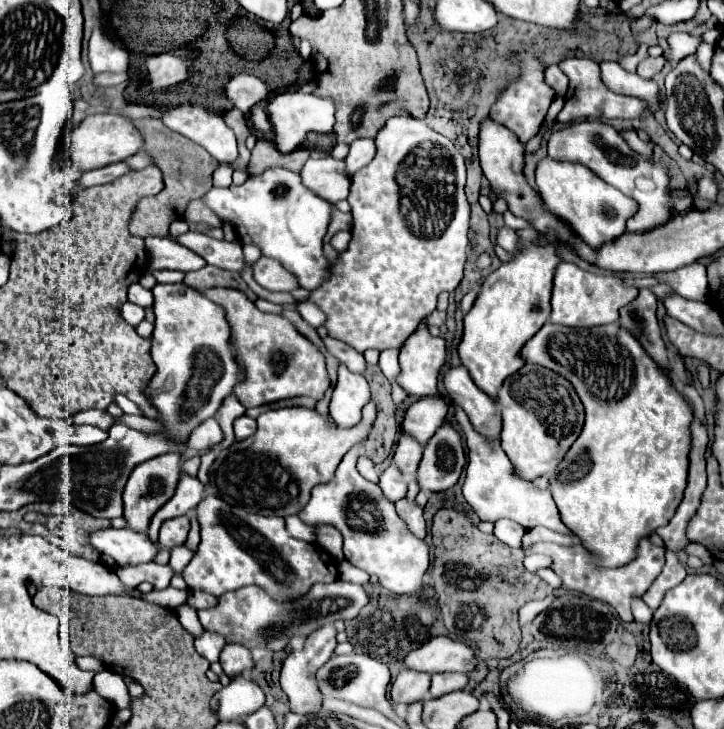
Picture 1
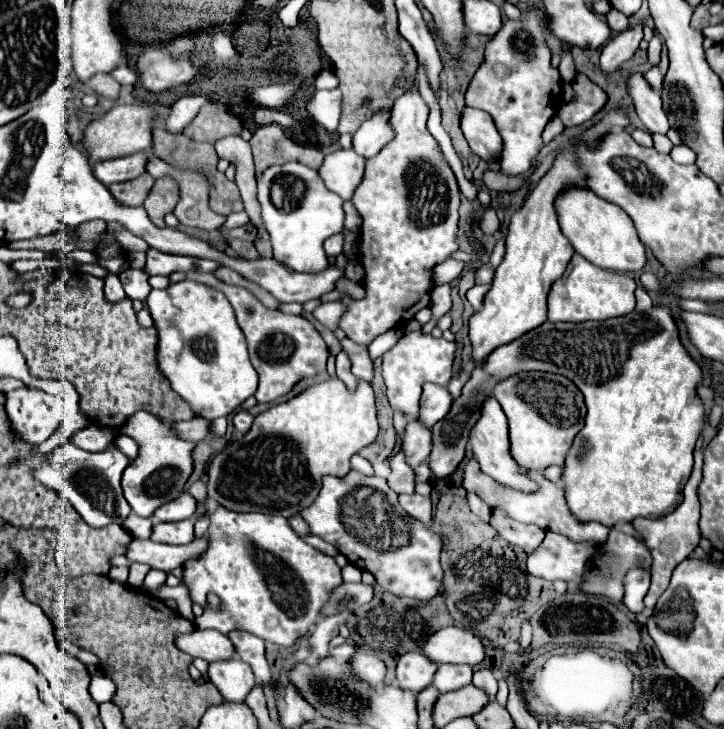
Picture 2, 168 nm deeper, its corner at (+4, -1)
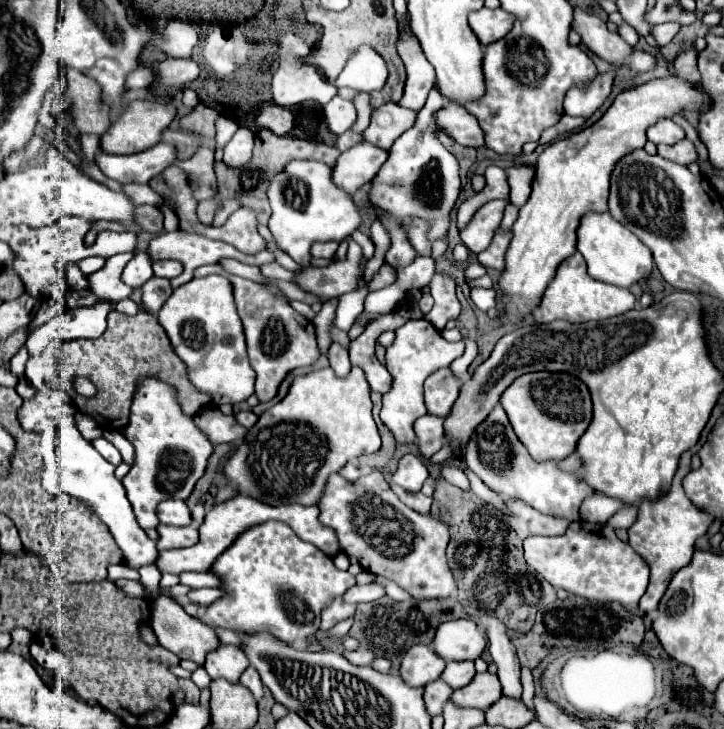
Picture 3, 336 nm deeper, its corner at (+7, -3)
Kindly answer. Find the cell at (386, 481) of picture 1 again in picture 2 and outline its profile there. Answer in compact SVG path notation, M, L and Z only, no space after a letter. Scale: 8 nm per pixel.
M402 450L392 458L390 466L392 466L392 474L388 476L390 488L392 488L396 494L402 494L402 492L404 492L404 494L412 494L412 492L414 492L414 486L416 486L416 474L414 474L414 470L408 466L406 456L404 456Z

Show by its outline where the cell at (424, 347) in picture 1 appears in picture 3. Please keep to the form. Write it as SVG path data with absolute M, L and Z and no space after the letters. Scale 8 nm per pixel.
M407 320L397 332L395 332L395 342L387 348L385 356L385 366L389 374L393 376L393 386L387 394L383 394L383 408L381 408L381 420L385 426L393 432L397 442L413 442L415 432L413 432L413 422L423 416L425 404L423 404L423 382L429 374L447 368L455 358L463 354L463 340L459 342L447 342L441 332L423 320Z

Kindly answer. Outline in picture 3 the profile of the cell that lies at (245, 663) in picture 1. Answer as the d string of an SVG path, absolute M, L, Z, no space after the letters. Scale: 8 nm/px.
M159 596L153 602L153 610L151 610L151 628L159 640L159 644L163 648L167 648L169 652L177 654L181 660L193 660L195 664L203 666L205 658L209 652L217 650L219 646L219 638L215 634L213 628L205 626L199 618L191 618L177 602L173 602L169 596Z

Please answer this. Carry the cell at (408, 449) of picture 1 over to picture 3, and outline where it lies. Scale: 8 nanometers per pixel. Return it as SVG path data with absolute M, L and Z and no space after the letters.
M425 414L413 424L413 430L417 436L415 444L423 458L431 458L435 452L439 452L443 446L443 418Z

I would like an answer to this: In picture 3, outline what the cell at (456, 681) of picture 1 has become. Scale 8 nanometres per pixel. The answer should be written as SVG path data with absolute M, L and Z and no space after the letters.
M449 662L441 674L441 680L447 682L453 690L467 686L475 676L473 662Z

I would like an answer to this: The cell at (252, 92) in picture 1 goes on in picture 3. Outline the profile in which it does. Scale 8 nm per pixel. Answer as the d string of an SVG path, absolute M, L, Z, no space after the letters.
M293 34L277 36L277 40L279 40L279 48L281 48L281 54L279 54L281 64L279 64L279 70L277 70L277 74L273 76L273 82L271 82L271 102L277 104L277 106L293 106L293 104L301 104L301 102L307 102L307 100L327 104L337 94L337 88L331 82L327 82L319 74L317 68L313 68L309 62L305 62L311 48L301 38L297 38Z

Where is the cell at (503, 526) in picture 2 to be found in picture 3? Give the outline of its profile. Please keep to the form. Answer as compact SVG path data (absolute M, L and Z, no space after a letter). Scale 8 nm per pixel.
M503 498L503 514L507 524L511 526L511 530L515 530L515 534L525 540L533 534L543 534L543 536L551 536L551 534L563 534L567 528L567 522L563 518L555 518L555 516L543 516L537 510L533 510L531 506L525 506L525 502L521 500L511 500L511 498Z

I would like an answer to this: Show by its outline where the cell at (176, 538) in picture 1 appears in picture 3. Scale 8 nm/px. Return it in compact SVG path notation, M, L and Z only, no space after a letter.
M159 524L157 526L157 532L159 532L159 540L157 540L157 548L159 550L171 550L171 548L187 548L187 546L193 546L197 540L199 540L199 534L197 534L197 528L193 526L165 526L165 524Z

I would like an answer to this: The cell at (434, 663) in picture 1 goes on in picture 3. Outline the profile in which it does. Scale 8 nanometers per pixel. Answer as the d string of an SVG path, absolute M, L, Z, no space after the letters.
M451 620L443 622L433 638L431 648L445 662L461 662L461 660L477 660L485 650L485 634L479 626L469 620Z

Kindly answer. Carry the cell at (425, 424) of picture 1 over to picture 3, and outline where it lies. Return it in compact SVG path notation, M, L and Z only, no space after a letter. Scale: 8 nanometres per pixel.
M449 368L437 370L425 380L425 406L427 412L445 418L459 396L461 382L451 374Z

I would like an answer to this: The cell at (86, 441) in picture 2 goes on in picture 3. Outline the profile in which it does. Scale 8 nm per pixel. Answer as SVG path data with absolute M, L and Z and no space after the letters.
M97 438L97 440L93 440L91 444L93 444L93 448L95 448L107 462L111 462L111 464L115 464L115 466L121 462L119 450L117 450L111 442L107 442L105 438Z

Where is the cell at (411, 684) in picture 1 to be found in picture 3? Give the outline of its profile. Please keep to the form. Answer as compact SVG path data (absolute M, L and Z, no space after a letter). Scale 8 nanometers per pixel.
M411 646L401 662L401 678L409 686L427 686L435 682L445 668L445 660L439 658L429 646Z

